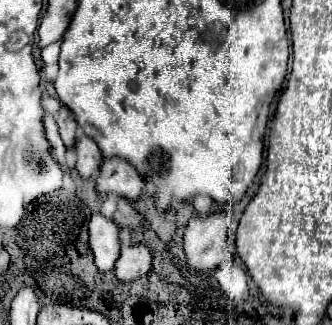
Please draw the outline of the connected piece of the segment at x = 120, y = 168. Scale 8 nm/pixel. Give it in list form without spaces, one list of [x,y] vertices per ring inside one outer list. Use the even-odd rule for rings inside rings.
[[[120,158],[104,160],[100,166],[100,174],[96,180],[98,194],[116,194],[120,198],[126,198],[130,202],[138,200],[138,194],[142,190],[142,178],[138,172]]]

